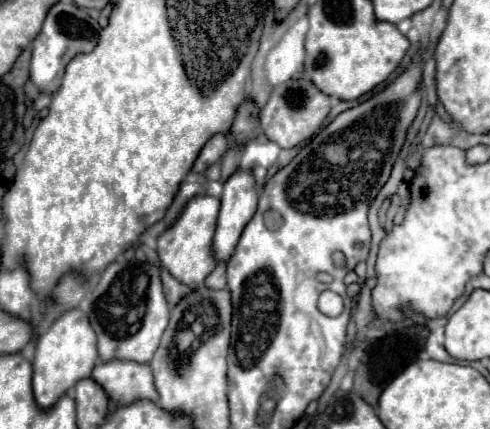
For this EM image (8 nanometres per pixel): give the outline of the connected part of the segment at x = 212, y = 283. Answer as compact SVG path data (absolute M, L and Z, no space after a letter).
M220 263L212 271L212 275L208 275L206 287L212 287L212 289L224 289L226 287L226 263Z

